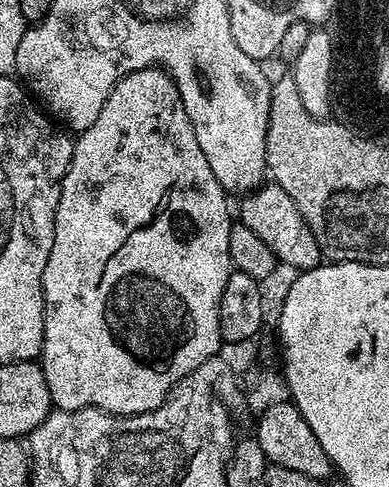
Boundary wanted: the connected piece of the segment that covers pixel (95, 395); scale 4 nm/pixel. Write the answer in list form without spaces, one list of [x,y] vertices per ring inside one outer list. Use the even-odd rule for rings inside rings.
[[[155,65],[155,67],[141,67],[139,66],[137,69],[130,71],[110,90],[104,105],[100,109],[100,113],[96,117],[96,121],[92,121],[92,125],[88,125],[88,129],[84,129],[74,139],[72,161],[68,165],[68,173],[62,179],[60,201],[56,205],[56,217],[54,218],[54,240],[52,241],[52,249],[48,253],[48,261],[44,265],[44,277],[42,278],[42,299],[46,302],[46,316],[44,317],[44,341],[42,342],[42,353],[40,356],[40,366],[44,377],[48,381],[51,404],[60,411],[75,411],[85,407],[95,407],[101,411],[107,411],[113,415],[121,415],[123,417],[148,413],[163,403],[169,397],[171,389],[181,379],[188,377],[188,373],[192,373],[192,369],[204,365],[204,361],[215,358],[219,354],[218,347],[221,348],[223,346],[218,306],[220,305],[220,293],[224,293],[224,285],[228,285],[228,277],[232,270],[230,254],[228,253],[228,233],[232,226],[230,211],[226,208],[226,198],[228,198],[228,195],[220,185],[220,181],[216,181],[216,173],[212,173],[212,169],[208,169],[208,157],[204,157],[204,149],[200,149],[200,145],[196,141],[196,133],[192,129],[192,121],[188,121],[188,113],[182,104],[178,86],[170,78],[170,72],[158,65]]]

